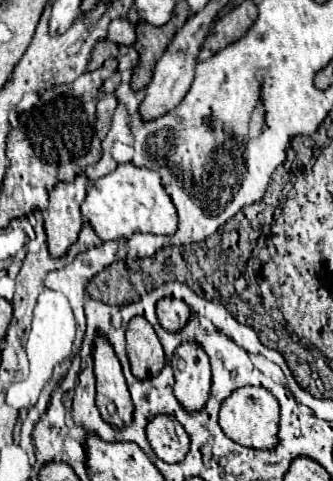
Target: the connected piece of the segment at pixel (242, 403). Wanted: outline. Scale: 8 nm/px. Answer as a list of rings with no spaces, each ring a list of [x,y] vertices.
[[[242,387],[234,391],[220,409],[220,427],[222,431],[236,441],[238,445],[250,447],[250,449],[262,449],[270,451],[274,449],[280,439],[278,439],[278,429],[280,429],[280,405],[278,399],[266,391],[264,387]]]

